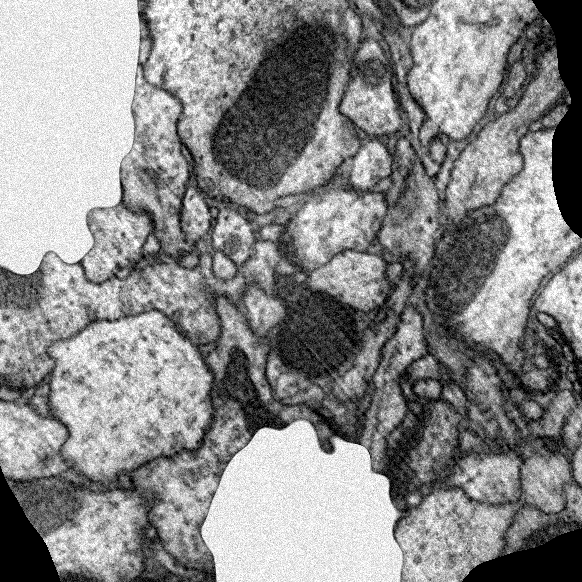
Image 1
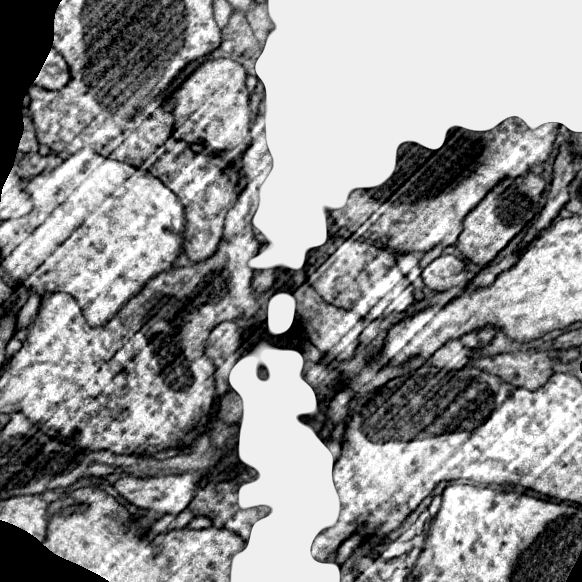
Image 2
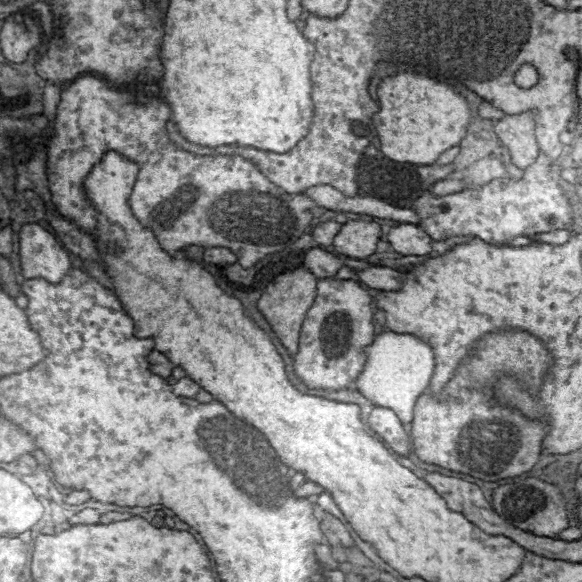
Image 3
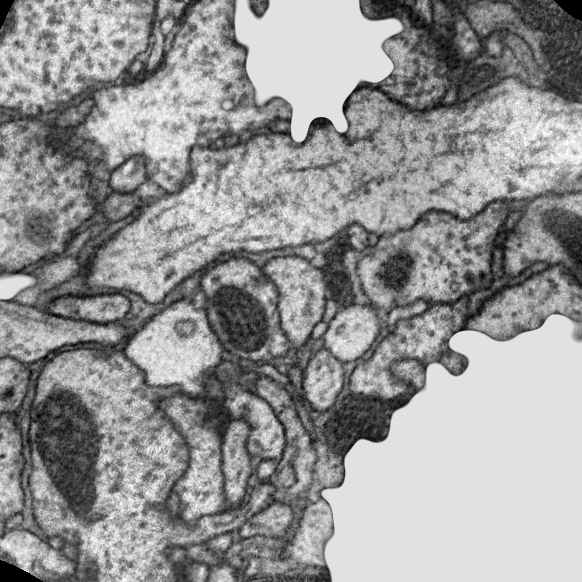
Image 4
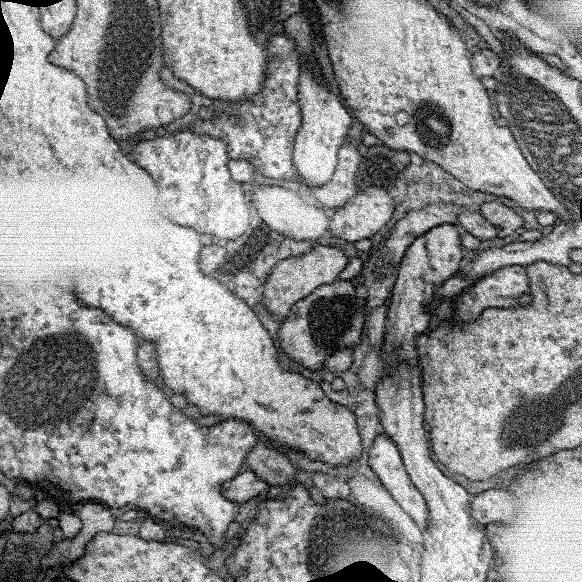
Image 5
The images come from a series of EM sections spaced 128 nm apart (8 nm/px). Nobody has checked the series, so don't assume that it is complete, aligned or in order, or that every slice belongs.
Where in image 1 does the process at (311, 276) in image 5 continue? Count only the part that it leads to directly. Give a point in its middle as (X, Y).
(358, 278)

